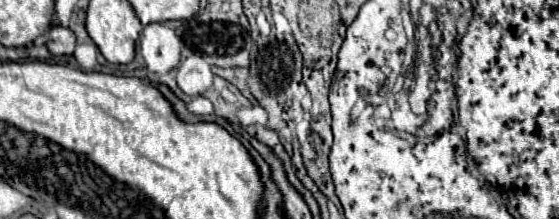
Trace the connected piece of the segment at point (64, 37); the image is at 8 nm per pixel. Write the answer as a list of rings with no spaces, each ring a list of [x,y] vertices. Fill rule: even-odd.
[[[52,26],[48,32],[48,42],[46,42],[48,50],[54,56],[68,56],[74,52],[76,48],[76,36],[70,28],[62,28],[62,26]]]

